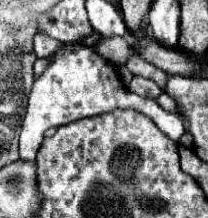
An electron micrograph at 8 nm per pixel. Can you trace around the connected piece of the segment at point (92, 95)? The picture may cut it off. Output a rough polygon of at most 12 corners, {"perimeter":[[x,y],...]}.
{"perimeter":[[81,42],[49,56],[19,140],[35,160],[43,132],[131,108],[179,142],[183,122],[127,90]]}

